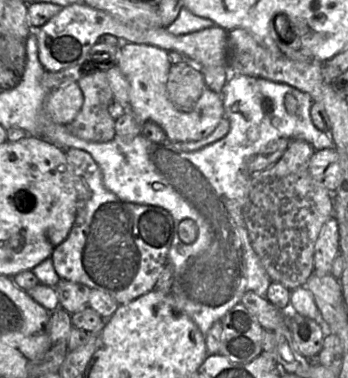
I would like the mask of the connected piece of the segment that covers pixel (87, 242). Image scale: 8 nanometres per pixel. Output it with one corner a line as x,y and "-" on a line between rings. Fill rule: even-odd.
77,148
63,150
71,167
77,192
77,211
67,238
54,249
50,257
55,272
62,280
104,292
119,305
127,304
154,289
167,263
172,240
171,217
162,208
120,200
104,186
101,169
88,152

